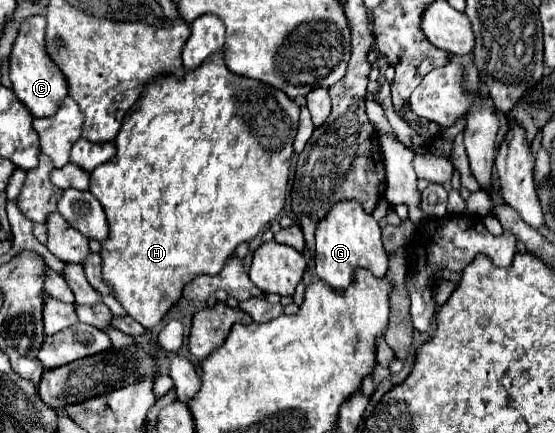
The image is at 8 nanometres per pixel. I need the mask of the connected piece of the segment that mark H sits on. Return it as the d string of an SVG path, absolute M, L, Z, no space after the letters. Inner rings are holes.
M223 51L217 55L211 55L201 67L197 67L197 71L187 71L183 81L169 75L169 77L159 77L157 83L149 83L143 89L141 97L127 111L123 119L123 127L115 139L115 145L117 145L115 157L91 171L89 191L103 205L105 217L109 223L109 237L105 239L105 243L101 243L103 283L109 285L109 289L113 291L115 299L123 305L123 309L145 329L159 325L159 321L167 315L167 311L183 297L183 289L189 281L193 281L197 275L217 275L225 267L225 261L233 255L233 251L241 243L253 241L257 233L281 213L285 205L285 195L287 195L287 179L289 179L297 123L299 123L299 107L283 91L271 85L265 85L261 81L231 73L225 67Z

